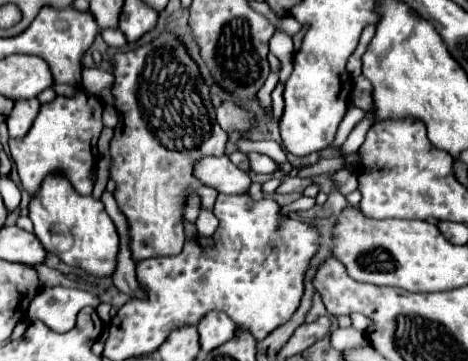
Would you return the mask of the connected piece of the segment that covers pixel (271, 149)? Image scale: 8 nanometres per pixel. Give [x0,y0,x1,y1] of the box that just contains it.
[239,139,287,164]

